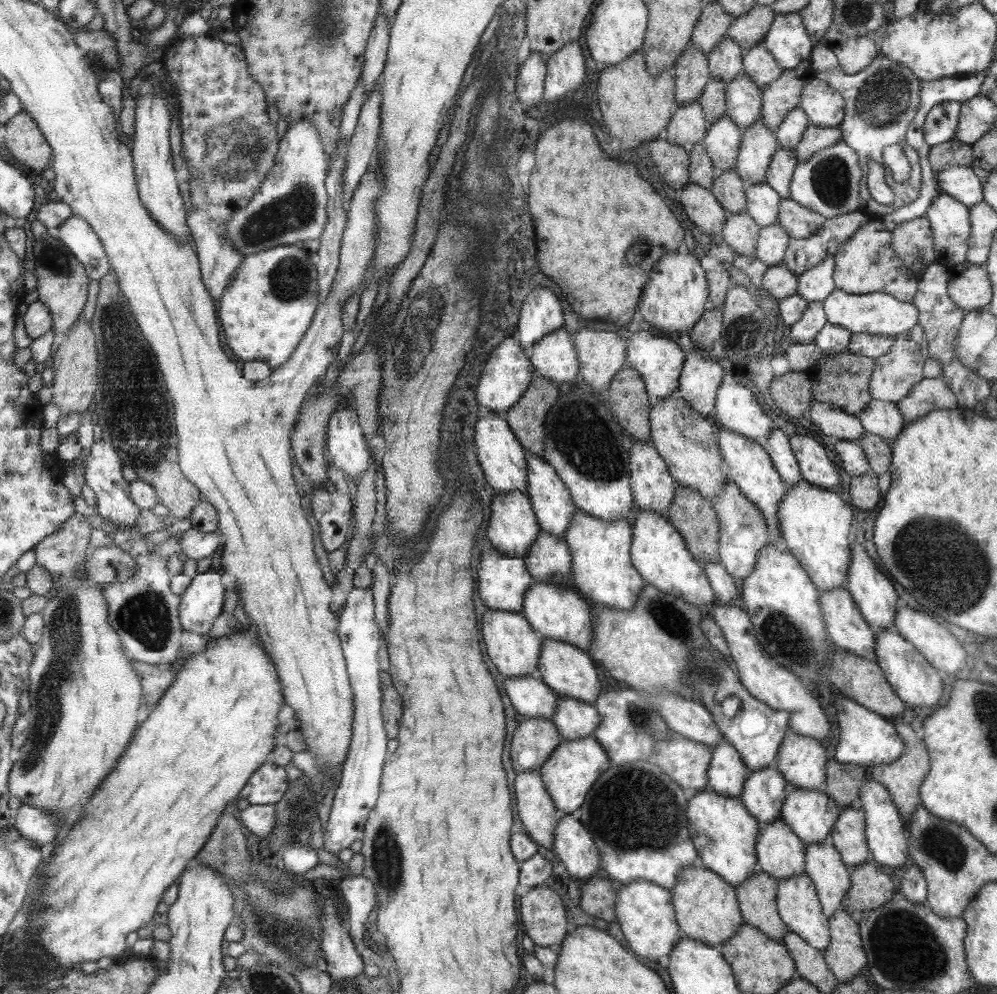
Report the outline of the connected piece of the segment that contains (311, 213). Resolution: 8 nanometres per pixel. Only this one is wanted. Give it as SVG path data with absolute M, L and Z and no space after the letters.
M295 120L287 125L287 129L279 140L278 157L275 166L267 174L261 188L251 197L250 204L237 209L231 220L227 222L227 238L238 248L243 257L278 246L292 245L297 241L317 240L326 226L326 209L329 208L326 192L326 174L328 160L325 156L322 136L318 127L309 120Z

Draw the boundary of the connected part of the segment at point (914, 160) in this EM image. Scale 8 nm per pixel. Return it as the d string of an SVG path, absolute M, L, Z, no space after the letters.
M875 54L875 58L857 74L845 74L837 66L831 71L816 72L814 78L829 83L845 99L845 116L838 124L839 130L842 131L841 140L855 151L863 168L868 166L868 172L876 169L879 158L882 158L881 150L887 145L899 145L909 162L909 178L897 186L895 202L875 201L869 194L865 185L866 178L863 177L863 184L859 185L862 208L858 211L868 216L882 216L912 203L919 194L919 158L916 150L907 144L905 136L907 127L917 116L921 104L921 82L918 77L909 67L883 58L881 54Z

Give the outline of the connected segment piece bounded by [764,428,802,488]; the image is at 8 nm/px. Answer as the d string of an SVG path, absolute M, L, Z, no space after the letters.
M775 428L767 439L764 449L773 460L778 475L790 488L802 480L802 473L798 468L798 460L795 458L793 448L789 448L789 443L781 428Z

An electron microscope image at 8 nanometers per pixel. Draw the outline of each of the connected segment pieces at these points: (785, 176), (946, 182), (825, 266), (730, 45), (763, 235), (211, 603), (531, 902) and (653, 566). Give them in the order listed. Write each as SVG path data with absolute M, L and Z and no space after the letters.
M781 146L770 159L765 182L781 196L781 199L789 199L791 177L794 176L794 168L798 164L794 149Z
M951 166L936 172L935 180L941 192L958 199L963 206L977 205L981 202L981 184L971 172L970 166Z
M834 255L827 256L818 265L798 277L797 294L810 302L823 302L834 288Z
M725 36L706 54L707 62L710 62L710 73L725 84L733 81L742 70L743 53L742 47L734 39Z
M777 222L759 229L758 244L755 245L753 258L767 267L781 264L789 248L790 235Z
M207 571L197 573L180 598L178 619L182 630L199 635L209 633L223 604L223 586L219 582L219 574Z
M537 885L519 900L522 930L540 947L560 944L567 932L565 908L549 888Z
M639 510L631 527L633 540L630 561L634 569L646 579L647 585L675 598L681 597L681 600L705 611L701 604L711 604L713 598L713 592L709 588L710 581L705 576L705 571L695 562L686 544L683 544L684 538L674 529L674 525L659 513Z

